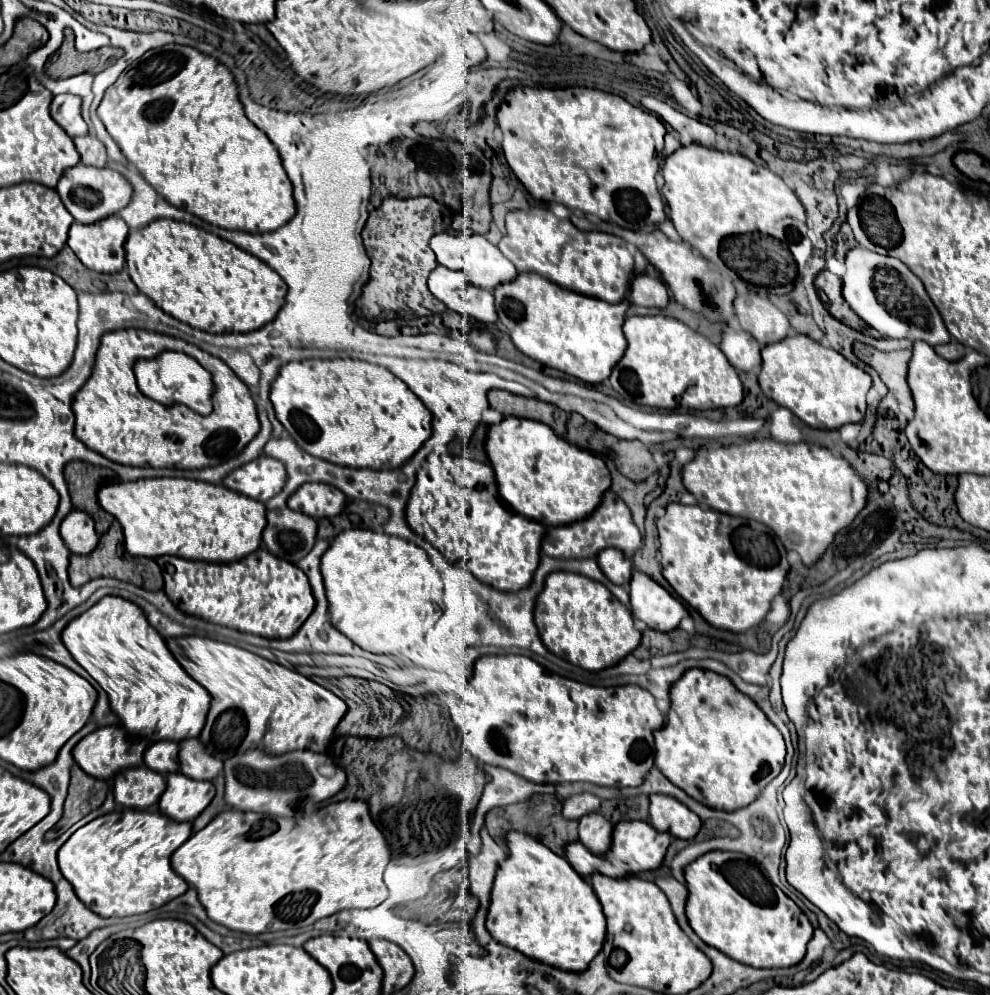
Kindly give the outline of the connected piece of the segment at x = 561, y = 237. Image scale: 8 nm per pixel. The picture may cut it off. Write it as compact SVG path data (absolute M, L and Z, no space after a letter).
M529 208L527 212L509 212L507 214L507 236L501 238L499 250L505 258L509 258L517 272L535 272L567 290L587 294L611 304L617 304L627 290L627 276L633 270L633 254L627 250L625 240L603 234L603 232L581 232L569 220L559 220L551 210L545 208Z

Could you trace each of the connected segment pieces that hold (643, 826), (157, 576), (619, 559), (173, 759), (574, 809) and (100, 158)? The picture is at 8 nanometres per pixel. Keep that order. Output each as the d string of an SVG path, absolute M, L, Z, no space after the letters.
M619 822L613 830L613 846L605 856L595 856L581 842L573 842L567 846L567 860L577 870L577 874L583 878L593 876L595 872L609 876L609 878L623 878L627 874L637 874L637 872L659 868L665 858L667 846L669 846L667 832L657 832L647 822Z
M113 524L109 528L107 534L101 536L95 552L87 554L87 556L77 556L77 554L71 554L71 564L69 564L69 580L73 586L83 586L85 582L89 580L95 580L99 576L111 576L111 578L117 578L117 574L113 572L119 572L119 580L125 580L125 582L133 582L135 586L141 586L145 590L163 590L163 576L161 576L161 568L155 560L151 558L137 558L137 556L131 556L125 546L123 546L123 530L119 524Z
M605 548L603 552L599 552L597 564L613 584L619 584L619 586L629 584L631 574L633 574L633 566L631 566L631 560L623 552L619 552L617 548Z
M171 740L155 742L145 752L145 766L159 774L171 774L179 770L179 744Z
M589 792L571 796L563 802L563 816L569 820L579 820L587 812L597 812L599 804L601 804L601 800Z
M91 134L87 136L79 136L73 140L75 148L81 156L81 162L87 166L95 166L95 168L103 168L107 164L107 152L105 146Z

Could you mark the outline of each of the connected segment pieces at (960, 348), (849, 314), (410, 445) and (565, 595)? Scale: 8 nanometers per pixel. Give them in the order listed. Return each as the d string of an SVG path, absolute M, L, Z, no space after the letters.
M949 342L949 344L945 344L945 346L937 346L935 348L935 352L939 354L939 356L943 356L945 360L951 360L951 362L955 362L955 360L961 360L965 354L967 354L967 348L963 346L963 344L959 344L959 342Z
M823 270L817 280L815 280L815 288L823 300L823 304L829 308L829 312L843 324L847 324L849 328L855 328L855 330L861 330L865 332L867 330L867 324L849 308L849 304L843 300L843 294L841 294L841 278L837 278L835 274L831 274L829 270Z
M299 360L281 368L271 386L277 420L299 448L349 468L399 468L431 436L431 412L383 366L363 360Z
M553 572L547 576L535 606L535 624L543 644L555 656L591 672L615 666L641 644L641 630L635 628L631 610L601 582L571 572Z

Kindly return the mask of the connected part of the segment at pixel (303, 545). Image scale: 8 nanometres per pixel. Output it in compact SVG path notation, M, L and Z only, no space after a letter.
M291 508L267 512L267 528L263 532L263 544L281 560L299 562L311 552L317 536L315 518L295 512Z

